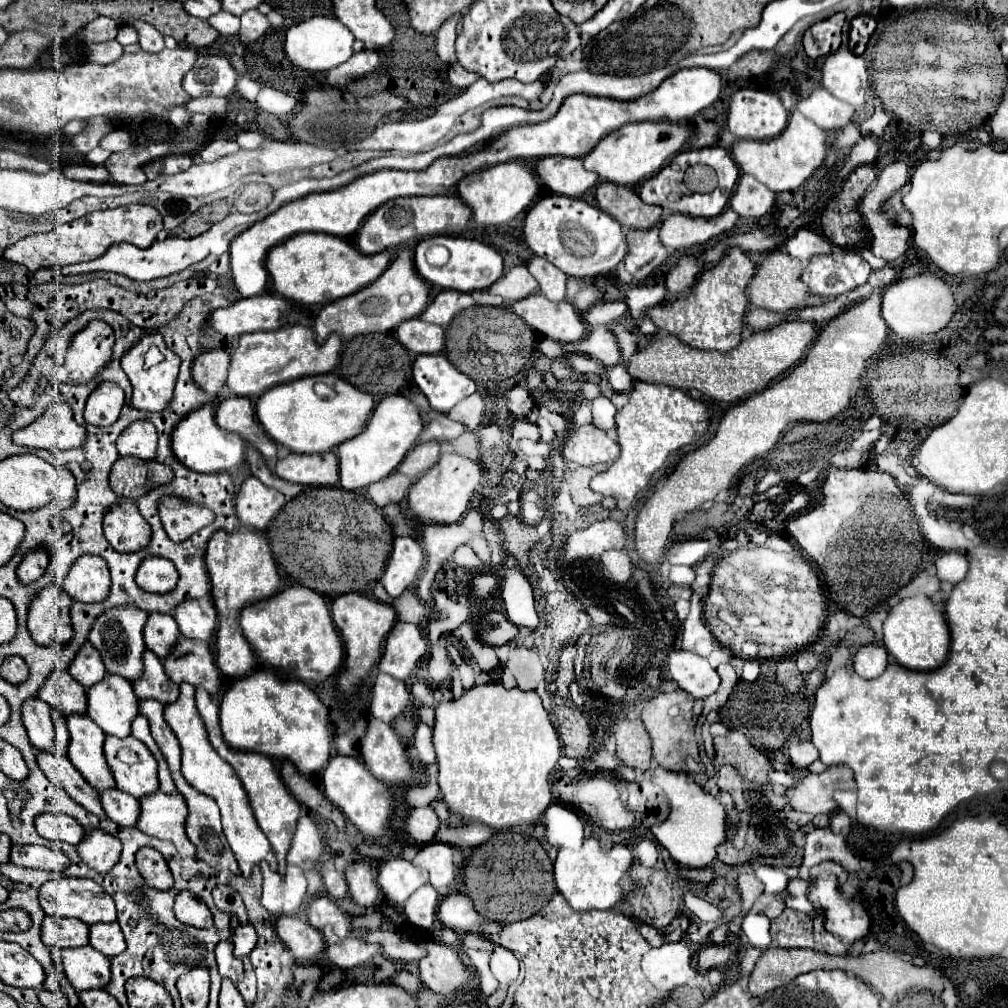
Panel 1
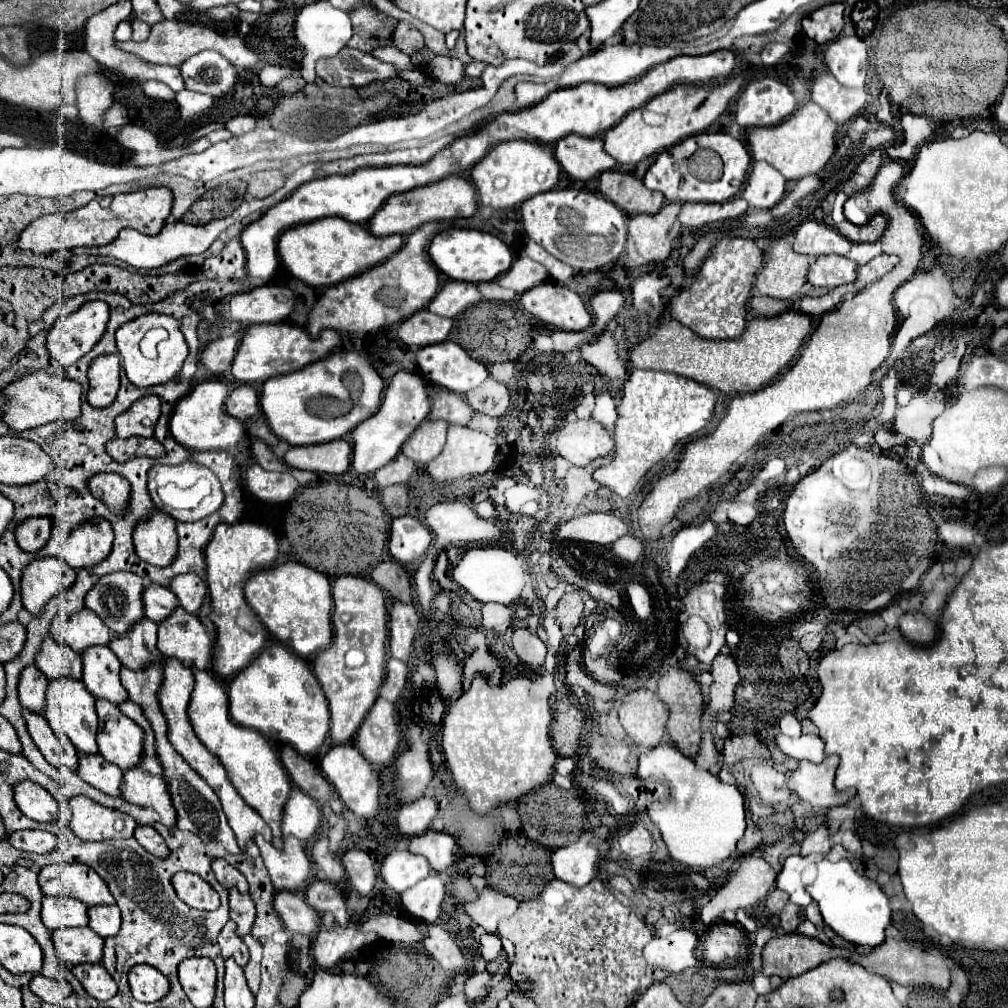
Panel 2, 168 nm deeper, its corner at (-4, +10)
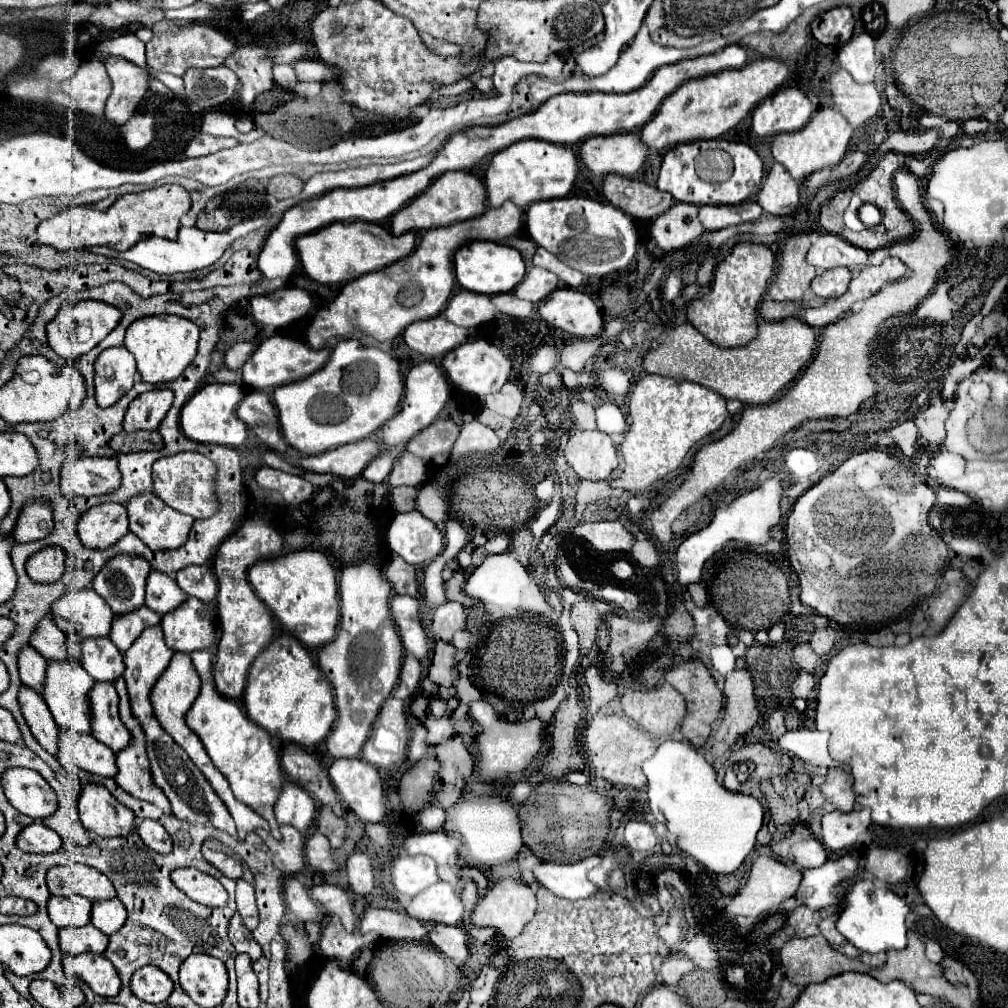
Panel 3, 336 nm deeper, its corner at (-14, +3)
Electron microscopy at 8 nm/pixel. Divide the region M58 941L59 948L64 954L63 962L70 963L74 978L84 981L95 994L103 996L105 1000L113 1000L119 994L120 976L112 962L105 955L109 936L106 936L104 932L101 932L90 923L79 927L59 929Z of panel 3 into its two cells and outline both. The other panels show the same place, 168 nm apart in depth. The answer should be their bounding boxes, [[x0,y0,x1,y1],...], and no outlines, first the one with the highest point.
[[58,923,109,955],[63,952,120,1000]]

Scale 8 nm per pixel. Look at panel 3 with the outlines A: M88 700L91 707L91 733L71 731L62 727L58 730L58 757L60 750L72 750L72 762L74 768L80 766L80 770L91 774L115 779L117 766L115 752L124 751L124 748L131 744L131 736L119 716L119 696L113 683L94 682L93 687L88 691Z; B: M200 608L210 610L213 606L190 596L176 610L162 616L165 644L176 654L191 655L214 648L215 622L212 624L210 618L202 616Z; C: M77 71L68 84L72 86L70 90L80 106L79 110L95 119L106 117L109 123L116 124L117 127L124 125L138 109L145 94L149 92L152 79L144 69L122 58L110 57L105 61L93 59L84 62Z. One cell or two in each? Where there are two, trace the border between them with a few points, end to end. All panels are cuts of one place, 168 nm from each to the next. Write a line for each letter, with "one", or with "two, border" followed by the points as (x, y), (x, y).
A: two, border (90, 733), (102, 743), (114, 752)
B: one
C: two, border (103, 61), (103, 66), (111, 83), (111, 90), (104, 105), (105, 116)

